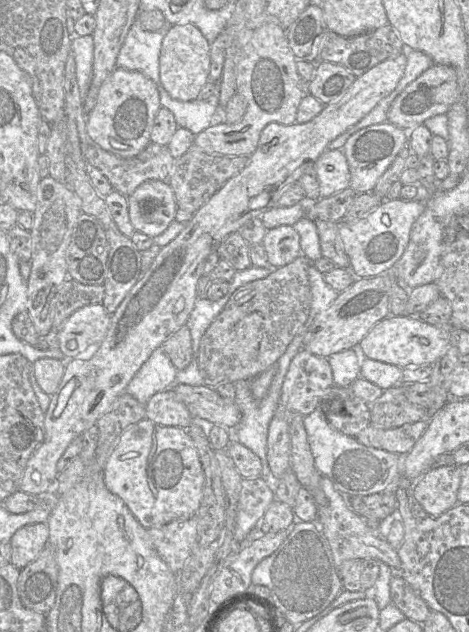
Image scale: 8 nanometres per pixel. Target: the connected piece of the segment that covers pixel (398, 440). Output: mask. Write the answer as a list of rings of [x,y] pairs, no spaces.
[[[428,421],[404,424],[391,429],[382,429],[369,425],[360,431],[355,439],[365,446],[405,456],[422,436],[427,425]]]

